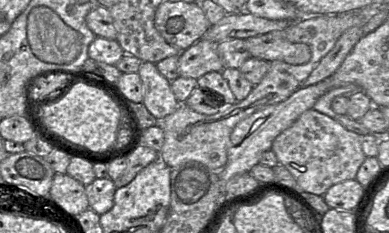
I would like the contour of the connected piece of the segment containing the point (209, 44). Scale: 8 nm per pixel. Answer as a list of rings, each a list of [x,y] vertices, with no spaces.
[[[200,39],[182,51],[178,61],[178,75],[198,79],[208,72],[221,72],[223,64],[215,42]]]

